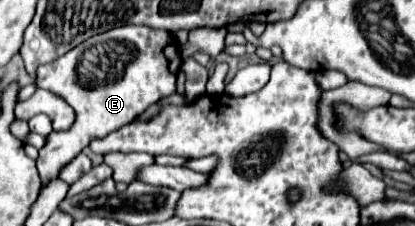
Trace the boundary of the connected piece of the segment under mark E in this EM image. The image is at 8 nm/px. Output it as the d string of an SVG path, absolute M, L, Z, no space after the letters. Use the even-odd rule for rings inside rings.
M124 25L118 29L110 29L102 35L94 35L88 41L84 41L82 45L78 45L76 49L58 57L56 61L38 67L36 85L66 99L68 105L74 107L74 111L76 111L74 125L68 131L50 133L46 137L46 145L40 149L36 163L38 163L38 173L42 179L42 185L56 179L62 165L68 165L78 153L82 153L82 149L88 147L88 143L94 137L104 137L104 135L132 123L152 103L176 93L176 73L178 73L180 65L182 65L182 59L178 53L178 45L168 31L150 29L146 25Z

